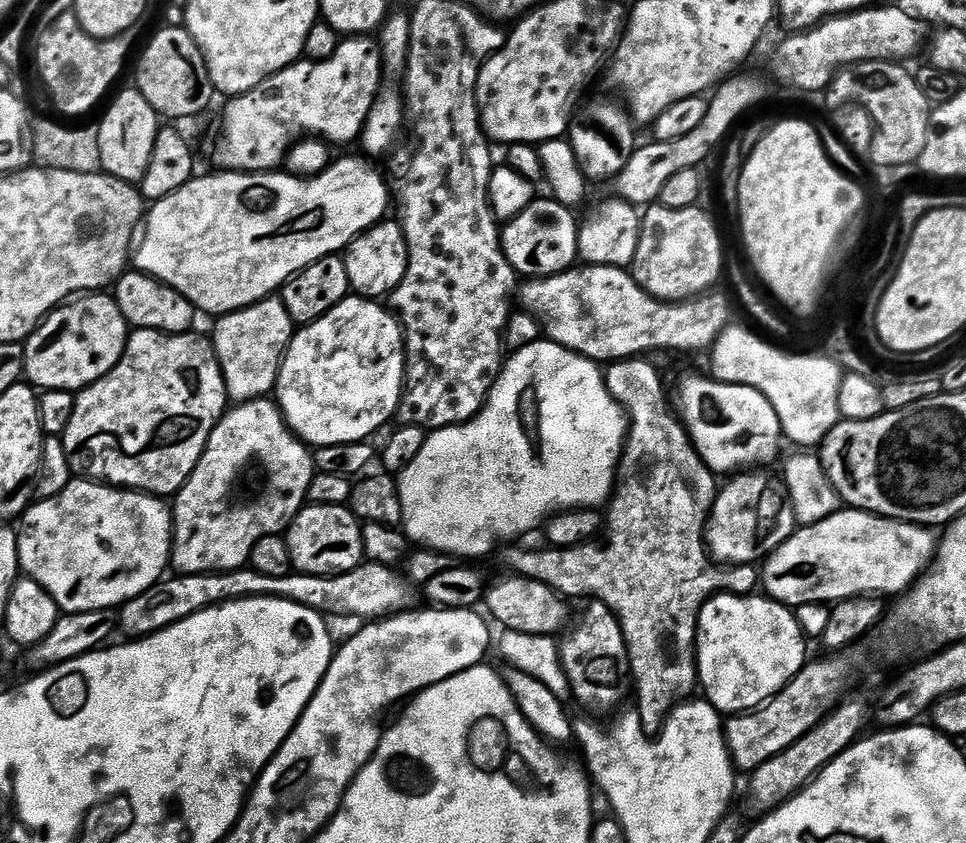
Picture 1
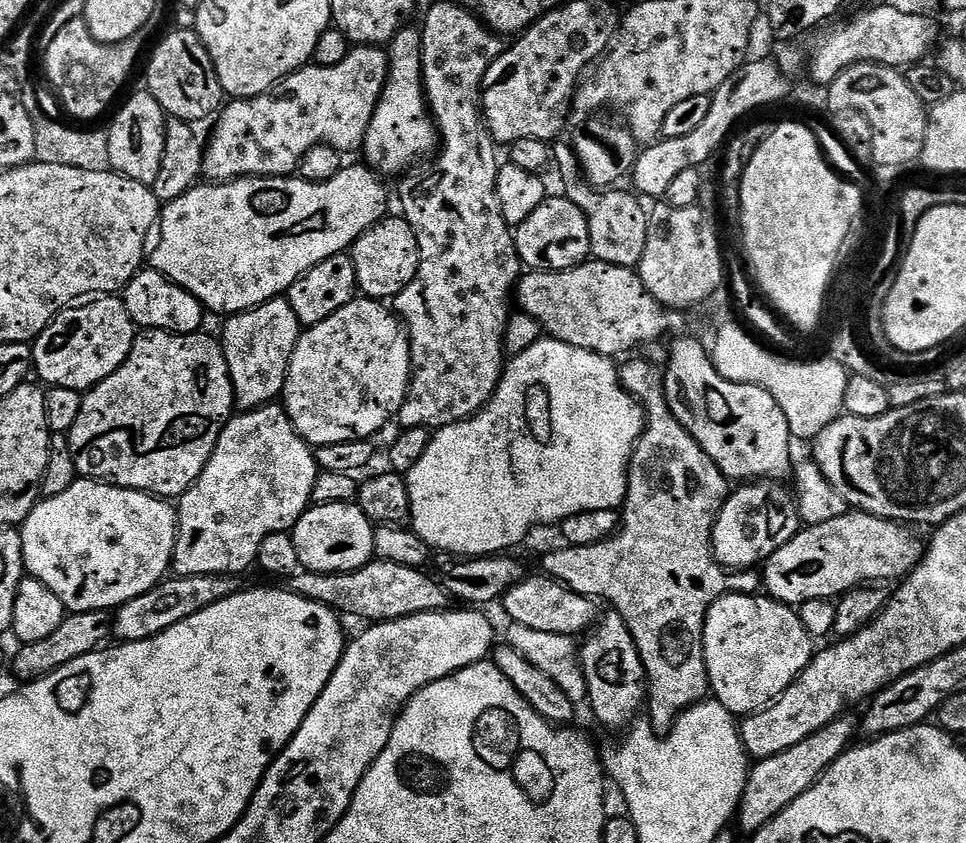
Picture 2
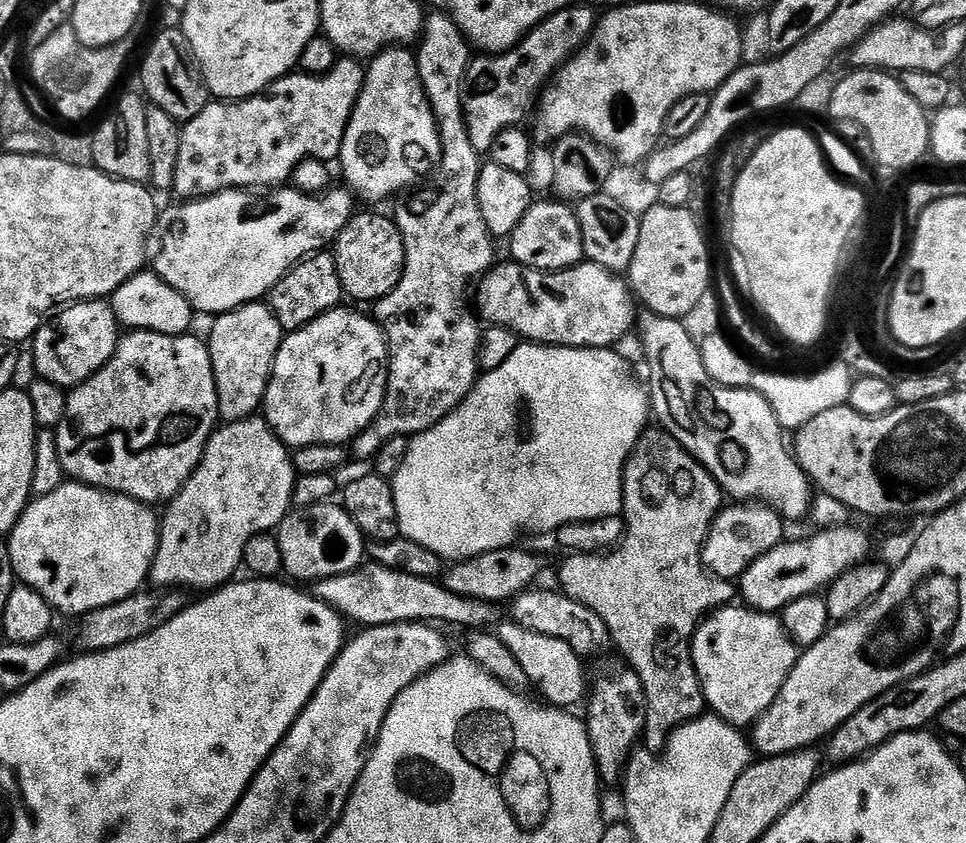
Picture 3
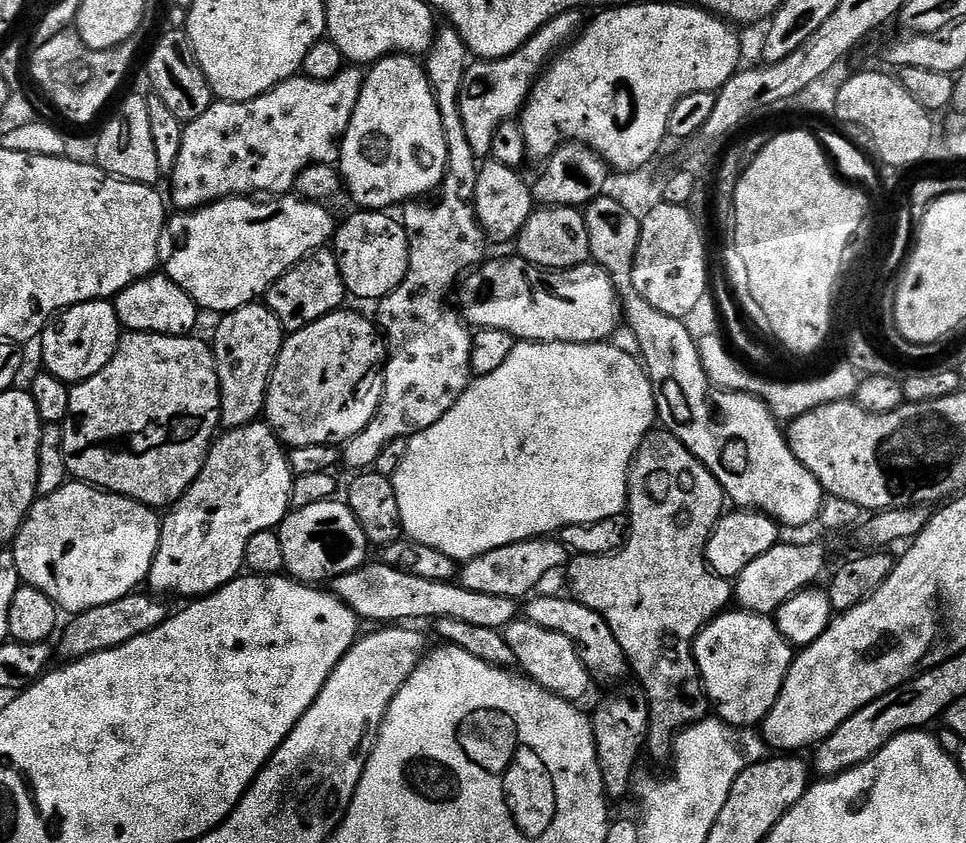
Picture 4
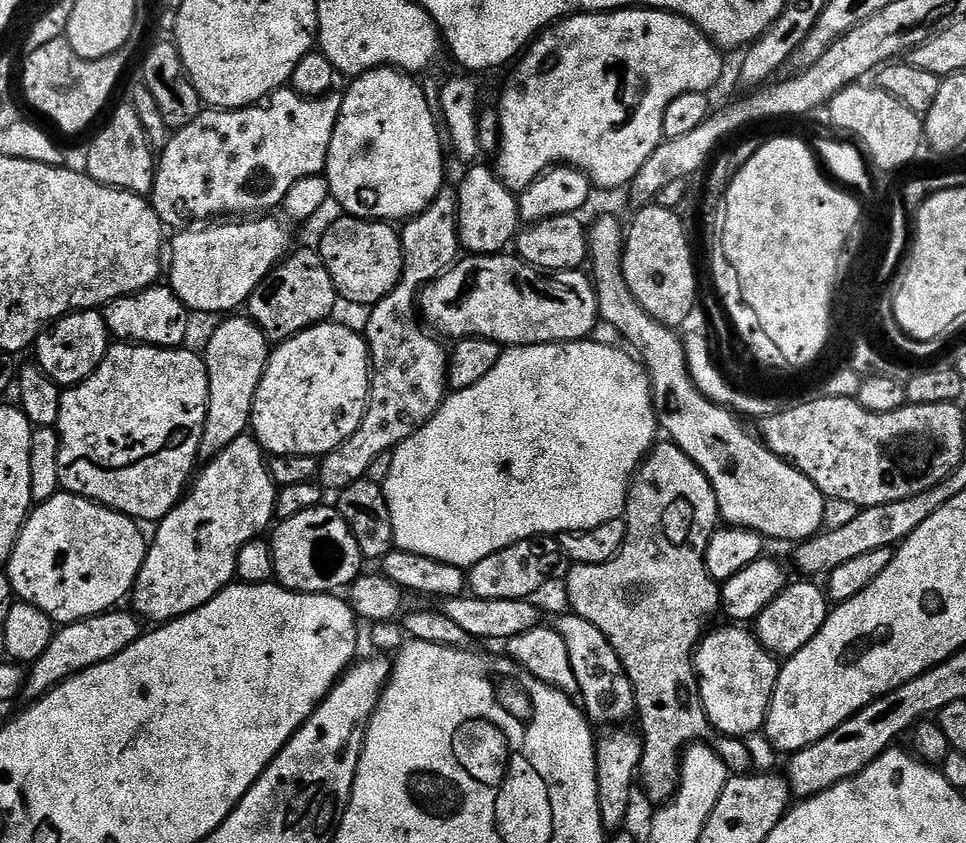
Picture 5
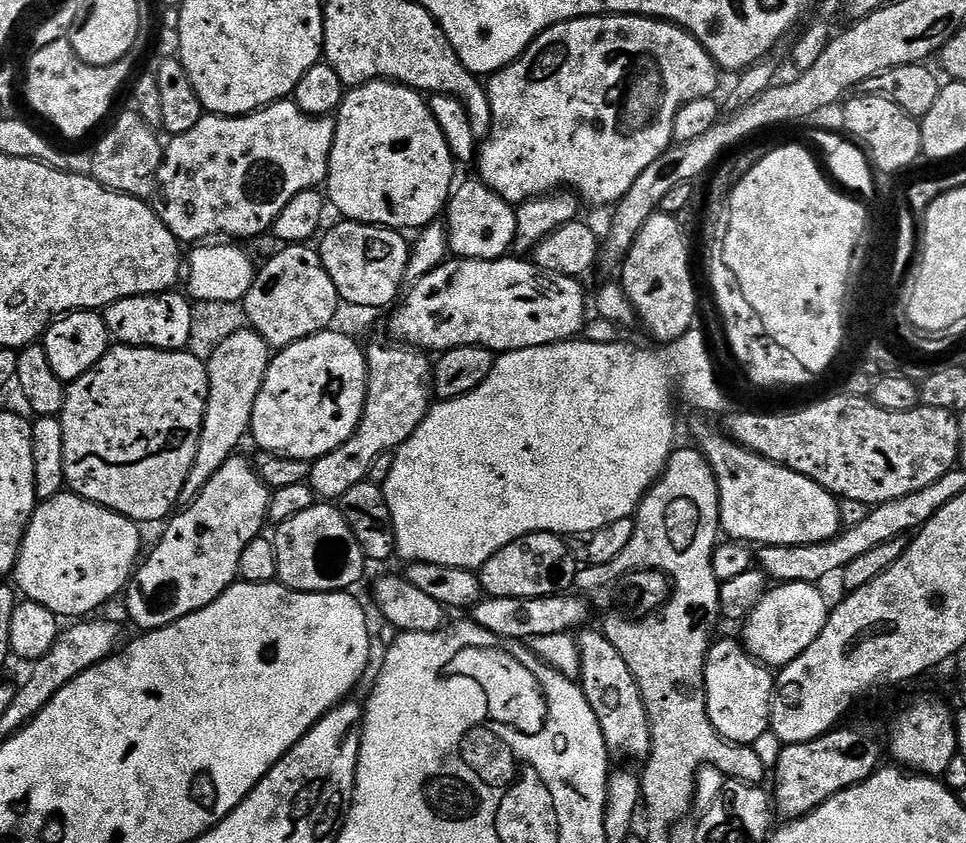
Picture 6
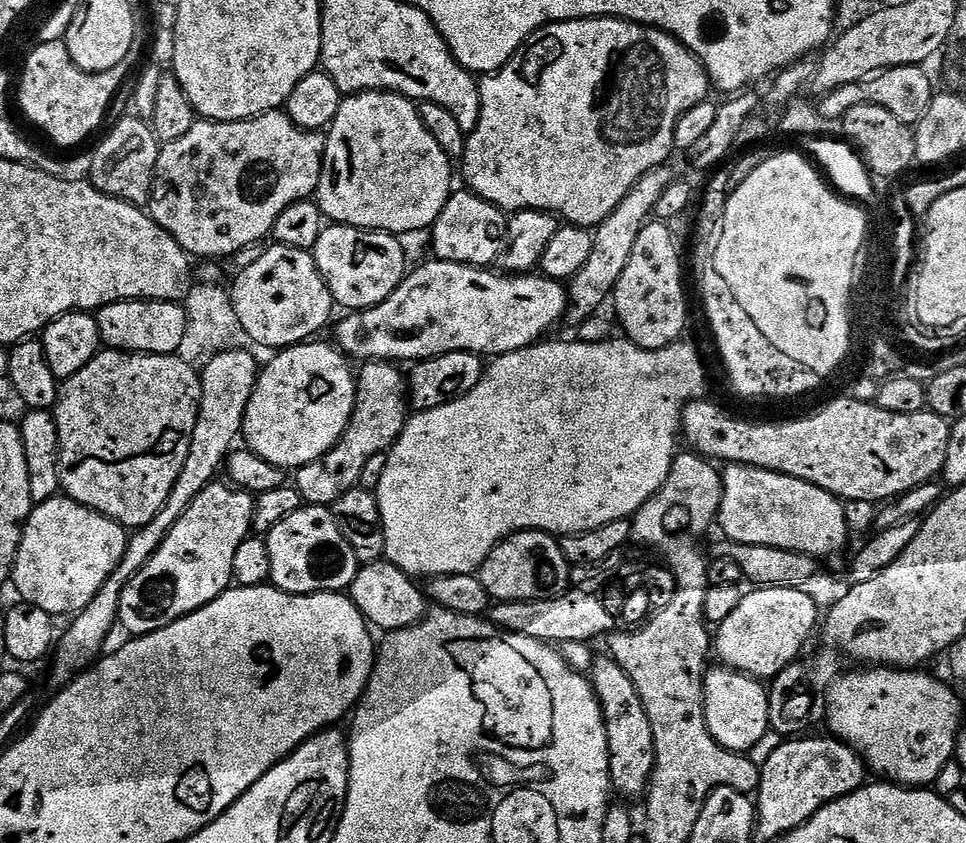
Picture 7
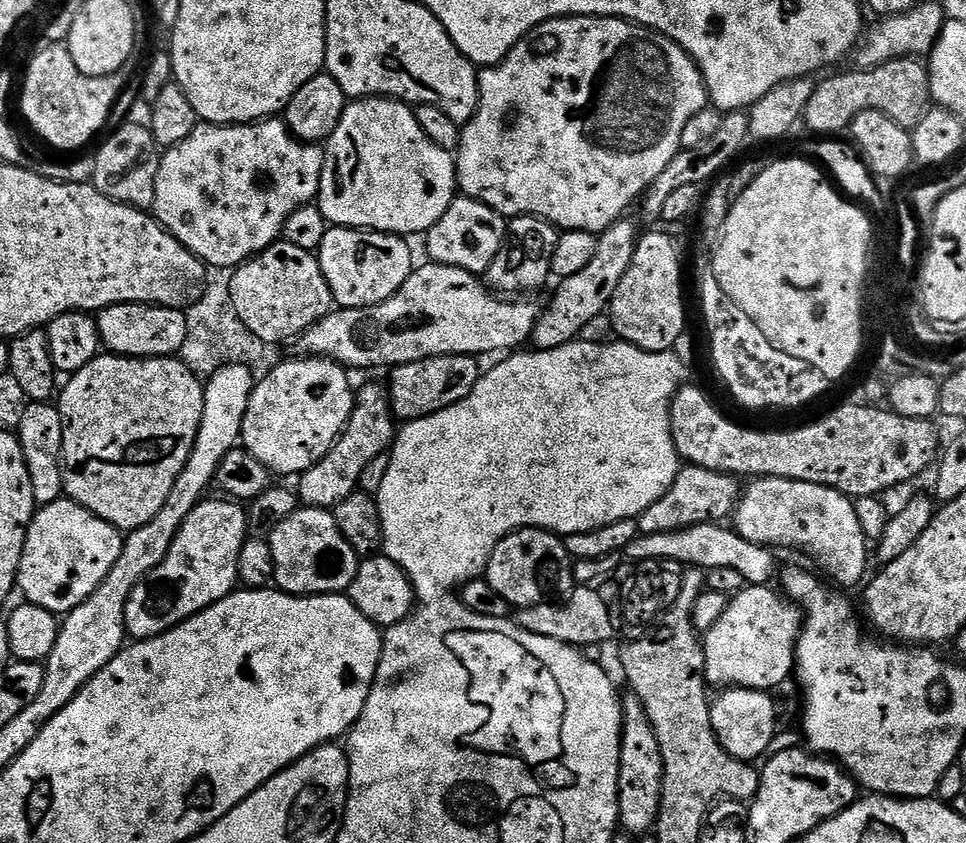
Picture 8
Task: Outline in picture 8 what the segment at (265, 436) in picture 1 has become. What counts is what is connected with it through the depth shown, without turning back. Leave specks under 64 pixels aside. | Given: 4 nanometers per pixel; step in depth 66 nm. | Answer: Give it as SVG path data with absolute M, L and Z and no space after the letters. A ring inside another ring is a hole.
M205 498L182 522L166 558L134 586L124 607L124 627L133 641L169 632L211 604L232 595L238 584L238 554L249 539L248 513L231 498Z

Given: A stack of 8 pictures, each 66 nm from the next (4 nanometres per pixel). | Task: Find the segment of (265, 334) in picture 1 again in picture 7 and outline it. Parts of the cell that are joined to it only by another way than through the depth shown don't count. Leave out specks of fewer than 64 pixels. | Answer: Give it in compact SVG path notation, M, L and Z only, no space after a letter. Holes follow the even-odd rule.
M244 348L218 354L204 365L200 377L200 413L194 426L194 438L190 442L186 466L182 466L182 474L178 474L178 482L166 506L162 506L159 514L145 528L135 529L129 535L128 549L122 562L116 567L116 573L105 582L100 593L82 611L71 617L72 625L65 632L63 629L54 652L56 665L52 668L52 676L57 680L57 685L67 685L77 673L87 669L105 651L104 643L107 642L112 627L115 629L118 624L122 590L128 585L130 578L134 578L134 574L138 574L138 570L142 570L142 566L150 562L158 546L162 546L166 534L170 534L174 522L178 522L178 518L186 514L190 502L194 502L194 498L198 498L198 494L202 494L202 490L206 490L206 486L217 479L216 471L225 467L234 448L232 443L241 439L246 406L254 394L256 378L261 371L261 365L256 365L255 358Z

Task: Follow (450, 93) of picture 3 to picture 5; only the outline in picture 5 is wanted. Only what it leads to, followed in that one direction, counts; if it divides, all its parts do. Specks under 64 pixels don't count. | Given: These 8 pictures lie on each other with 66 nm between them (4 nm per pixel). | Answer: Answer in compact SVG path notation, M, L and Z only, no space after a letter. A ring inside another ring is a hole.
M455 195L447 196L436 199L425 212L412 217L403 225L404 272L393 292L386 294L386 298L371 305L369 312L372 313L368 316L368 325L362 328L370 353L368 410L365 412L358 430L354 430L354 434L350 434L350 438L346 438L346 442L342 442L334 450L327 452L320 460L318 480L325 489L339 490L350 486L355 480L365 479L367 470L370 469L370 462L373 462L378 454L383 451L393 451L402 441L410 438L440 409L446 399L446 393L449 391L448 358L450 352L447 347L444 349L439 344L441 341L435 335L428 336L429 329L418 319L418 297L425 286L438 279L453 264L457 263L462 252L458 200Z

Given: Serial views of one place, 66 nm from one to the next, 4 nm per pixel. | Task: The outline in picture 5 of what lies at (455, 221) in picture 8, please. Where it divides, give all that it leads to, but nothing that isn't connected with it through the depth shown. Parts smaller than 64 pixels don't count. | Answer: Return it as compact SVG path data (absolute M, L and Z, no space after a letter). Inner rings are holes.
M491 167L472 168L465 174L458 191L458 219L461 245L477 256L503 253L504 247L515 241L522 224L517 197Z

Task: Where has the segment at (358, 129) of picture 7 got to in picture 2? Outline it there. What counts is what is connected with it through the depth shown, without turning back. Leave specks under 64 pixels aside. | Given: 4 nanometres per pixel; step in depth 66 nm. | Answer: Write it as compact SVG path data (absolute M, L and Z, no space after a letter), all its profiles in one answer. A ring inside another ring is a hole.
M405 26L392 37L387 45L388 76L376 109L368 123L362 141L363 159L367 167L387 178L415 162L419 156L435 149L438 133L426 103L422 77L420 75L420 34L414 27Z

